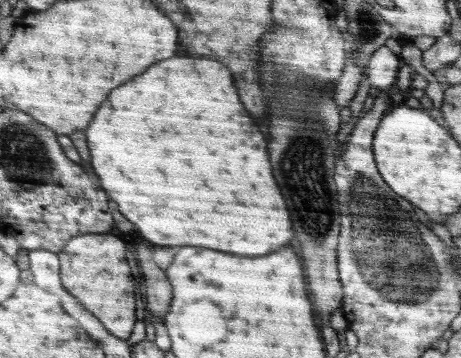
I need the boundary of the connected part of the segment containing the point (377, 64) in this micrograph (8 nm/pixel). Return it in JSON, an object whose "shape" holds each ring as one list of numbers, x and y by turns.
{"shape":[[383,45,371,54,368,64,368,82,371,87,386,90,397,81,399,59,389,47]]}

